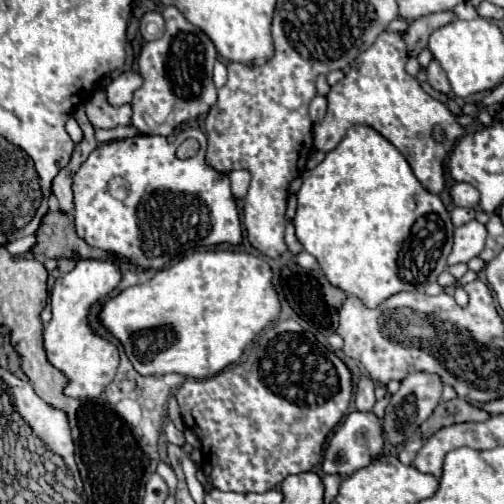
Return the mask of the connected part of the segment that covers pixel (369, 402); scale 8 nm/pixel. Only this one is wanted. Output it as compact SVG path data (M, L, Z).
M360 377L360 381L356 383L354 403L360 411L372 411L376 399L374 399L374 383L368 377Z

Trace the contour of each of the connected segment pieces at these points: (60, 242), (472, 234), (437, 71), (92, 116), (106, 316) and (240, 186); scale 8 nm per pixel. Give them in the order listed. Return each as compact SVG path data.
M62 211L48 213L38 229L38 245L32 249L36 257L50 259L96 259L96 261L116 261L112 253L90 247L76 235L74 219Z
M472 219L462 227L456 227L453 235L452 253L448 257L448 265L468 263L472 257L480 253L480 249L484 249L486 227L476 219Z
M432 61L432 63L428 65L426 73L428 73L428 83L430 83L432 89L436 89L436 91L440 91L440 93L444 93L444 95L448 95L448 97L452 97L452 89L450 89L448 77L446 77L446 73L440 69L438 61Z
M94 93L86 103L86 113L88 119L94 127L100 129L114 129L114 127L126 127L130 125L132 119L132 107L130 105L122 105L122 107L112 107L106 101L104 93Z
M204 251L186 255L180 263L158 270L158 273L140 285L128 287L116 297L108 299L98 319L124 347L130 363L140 375L180 373L194 379L212 377L226 365L236 363L244 347L280 313L280 303L272 287L272 273L266 261L250 253L236 251Z
M236 169L230 173L230 181L232 181L232 193L234 197L244 197L250 185L250 171L248 169Z

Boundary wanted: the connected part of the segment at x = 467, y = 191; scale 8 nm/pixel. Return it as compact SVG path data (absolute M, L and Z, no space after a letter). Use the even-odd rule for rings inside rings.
M454 183L450 187L450 197L452 197L454 205L458 205L458 207L472 207L472 209L476 209L480 193L468 183Z

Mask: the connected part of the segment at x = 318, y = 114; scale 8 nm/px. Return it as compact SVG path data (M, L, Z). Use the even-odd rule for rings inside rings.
M316 95L312 101L310 101L310 119L314 125L318 125L326 115L326 97L322 95Z

